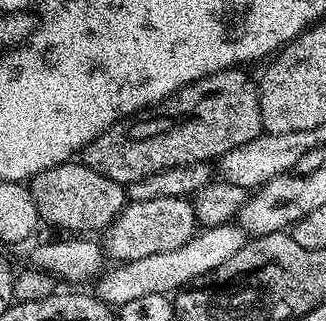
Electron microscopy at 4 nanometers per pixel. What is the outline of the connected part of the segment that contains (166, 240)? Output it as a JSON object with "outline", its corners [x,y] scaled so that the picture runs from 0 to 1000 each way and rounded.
{"outline":[[[567,614],[528,620],[466,620],[463,626],[399,626],[368,657],[362,679],[319,717],[319,776],[328,791],[353,801],[350,813],[414,813],[451,794],[482,794],[488,782],[567,779],[595,738],[595,713],[610,710],[595,667],[592,623]]]}

